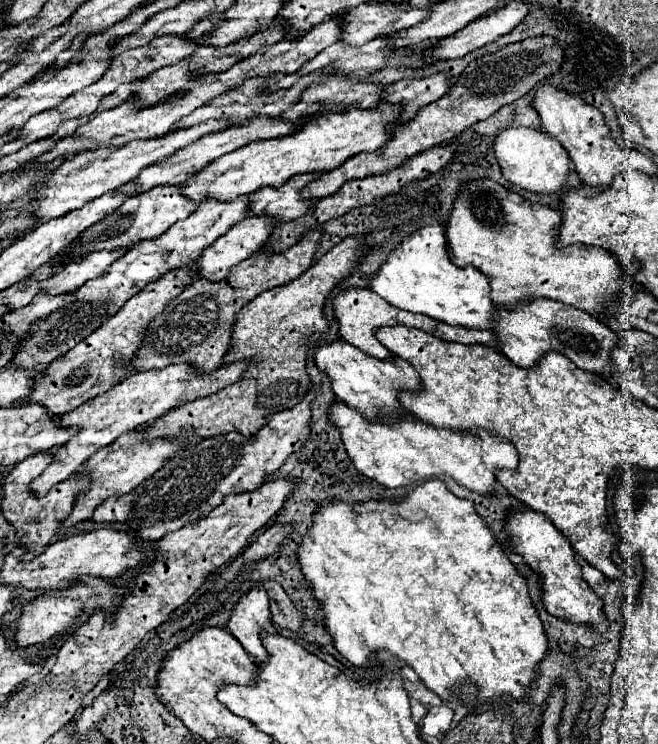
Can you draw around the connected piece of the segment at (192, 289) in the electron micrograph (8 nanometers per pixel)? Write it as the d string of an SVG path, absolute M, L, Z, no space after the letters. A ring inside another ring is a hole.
M311 229L283 253L253 253L245 261L237 263L231 269L229 277L219 283L211 283L207 279L193 281L165 307L161 315L155 315L151 319L139 353L133 355L133 359L129 361L131 373L165 369L173 363L193 363L199 371L215 371L217 367L221 367L221 359L229 351L235 315L241 311L241 307L255 299L259 293L277 285L285 285L305 273L311 267L311 259L317 251L321 235L321 231Z

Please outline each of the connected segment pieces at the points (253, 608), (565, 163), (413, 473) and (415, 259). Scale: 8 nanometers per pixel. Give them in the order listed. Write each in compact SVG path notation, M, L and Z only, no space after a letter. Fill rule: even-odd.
M261 585L251 587L239 603L233 607L227 621L229 633L243 645L243 649L255 657L255 661L267 659L267 651L261 643L261 631L271 627L269 597Z
M507 127L493 139L493 151L501 165L503 177L527 191L547 195L561 189L561 185L567 179L571 159L567 151L561 147L561 143L553 139L549 133L527 127Z
M341 401L329 405L327 419L339 431L345 451L355 469L389 489L415 485L415 479L449 475L461 487L467 487L481 495L493 495L493 485L497 481L493 471L515 469L519 463L517 449L509 441L501 441L501 437L487 433L485 429L439 429L423 423L413 415L409 415L409 419L397 419L397 423L369 423L369 419L365 419L359 411L353 411Z
M425 225L409 237L403 237L373 273L371 289L391 305L411 313L423 313L449 325L493 329L491 315L495 305L489 299L489 281L475 267L457 267L449 261L441 225Z

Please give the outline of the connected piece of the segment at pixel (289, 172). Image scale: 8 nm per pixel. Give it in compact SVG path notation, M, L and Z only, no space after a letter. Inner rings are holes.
M383 103L377 109L349 107L341 113L323 113L311 117L309 123L305 123L305 127L301 127L301 131L297 133L271 141L255 141L229 155L221 155L221 159L215 159L203 171L191 175L185 183L181 183L181 193L195 203L205 199L233 201L239 195L249 195L267 185L281 187L299 173L327 173L357 153L377 151L379 147L383 147L385 141L389 141L391 137L397 115L397 105Z

